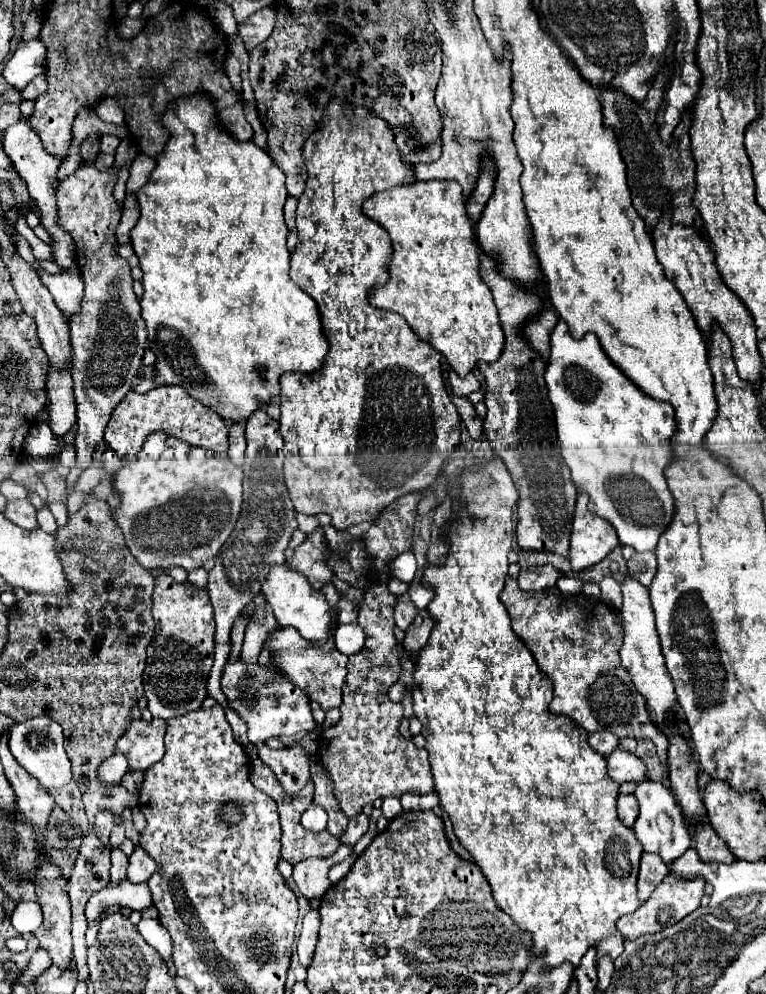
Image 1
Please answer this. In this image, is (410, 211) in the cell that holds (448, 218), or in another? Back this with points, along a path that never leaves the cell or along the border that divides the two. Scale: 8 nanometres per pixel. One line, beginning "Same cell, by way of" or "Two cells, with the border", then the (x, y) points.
Same cell, by way of (445, 209), (411, 217)

